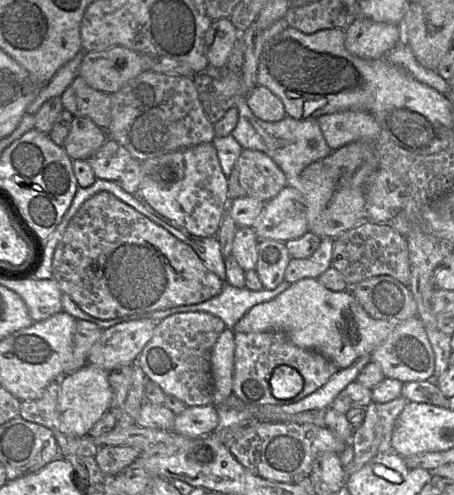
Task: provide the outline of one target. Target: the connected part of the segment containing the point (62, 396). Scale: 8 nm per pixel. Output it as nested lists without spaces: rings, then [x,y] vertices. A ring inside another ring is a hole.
[[[87,364],[71,375],[64,375],[59,381],[58,412],[60,431],[72,437],[88,435],[92,426],[110,410],[112,390],[108,381],[109,372]]]

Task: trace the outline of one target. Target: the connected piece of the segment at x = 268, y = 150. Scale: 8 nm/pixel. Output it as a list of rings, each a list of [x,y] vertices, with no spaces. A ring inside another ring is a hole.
[[[241,98],[239,99],[236,104],[235,107],[238,109],[238,121],[237,124],[235,126],[235,128],[232,130],[231,135],[235,138],[235,140],[242,146],[243,149],[252,149],[252,150],[257,150],[257,151],[261,151],[263,153],[265,153],[267,156],[269,156],[277,165],[278,167],[284,172],[286,178],[287,178],[287,184],[288,184],[288,179],[296,179],[299,174],[301,173],[301,171],[307,167],[308,165],[310,165],[313,162],[316,162],[318,160],[321,160],[325,157],[327,157],[329,154],[331,154],[332,150],[330,149],[330,147],[327,145],[325,138],[323,137],[321,128],[319,126],[319,123],[317,121],[317,118],[308,118],[308,119],[304,119],[304,120],[297,120],[294,119],[290,116],[285,116],[282,120],[277,121],[277,122],[267,122],[267,121],[263,121],[259,118],[257,118],[252,111],[250,110],[250,108],[247,105],[246,102],[246,98]],[[310,141],[316,141],[317,143],[317,147],[316,148],[311,148],[309,143]]]

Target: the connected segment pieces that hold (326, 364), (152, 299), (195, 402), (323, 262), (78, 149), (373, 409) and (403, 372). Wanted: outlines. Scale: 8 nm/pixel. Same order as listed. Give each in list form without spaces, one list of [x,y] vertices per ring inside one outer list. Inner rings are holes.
[[[282,331],[241,333],[234,332],[235,352],[233,394],[242,401],[261,405],[291,405],[322,387],[340,369],[328,358],[313,350],[294,345]],[[287,365],[296,369],[303,378],[302,391],[293,398],[276,399],[271,392],[270,379],[274,369]]]
[[[106,191],[86,200],[70,220],[56,246],[52,273],[60,290],[83,312],[99,320],[199,304],[217,296],[224,285],[189,245]]]
[[[206,312],[172,314],[157,323],[151,340],[136,362],[165,395],[172,395],[187,406],[210,405],[213,402],[211,353],[225,328],[225,323],[219,317]]]
[[[323,237],[317,250],[308,258],[291,258],[284,280],[292,284],[304,278],[317,279],[331,266],[334,239]]]
[[[73,117],[62,148],[72,160],[87,160],[104,144],[106,131],[87,117]]]
[[[401,396],[387,403],[372,401],[366,407],[363,423],[353,431],[351,444],[354,458],[343,467],[346,479],[362,469],[374,457],[392,451],[394,424],[406,403],[407,400]]]
[[[414,316],[398,322],[389,337],[372,351],[371,361],[380,366],[385,378],[402,383],[433,380],[435,355],[420,318]]]

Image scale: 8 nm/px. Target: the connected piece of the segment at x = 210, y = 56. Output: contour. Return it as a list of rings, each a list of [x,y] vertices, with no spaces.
[[[228,18],[212,21],[206,33],[206,55],[210,65],[218,69],[225,66],[239,34]]]

